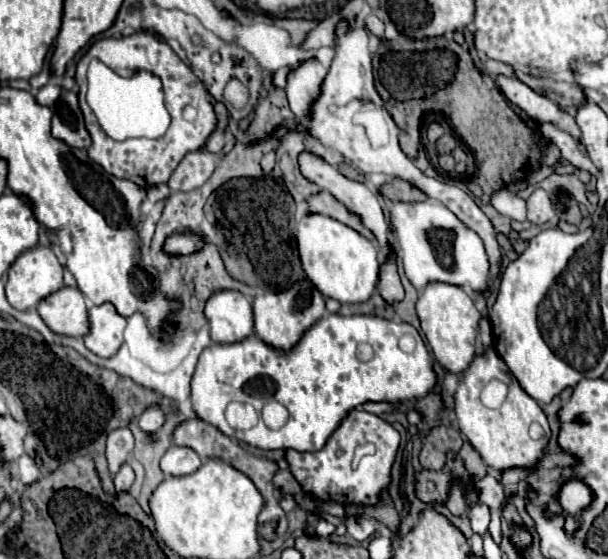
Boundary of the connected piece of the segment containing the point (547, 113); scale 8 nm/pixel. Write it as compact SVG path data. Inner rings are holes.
M497 77L497 85L499 89L503 91L503 95L513 103L517 105L519 109L523 109L527 113L527 117L531 121L535 121L535 125L541 125L541 123L553 123L555 127L559 127L561 131L569 133L575 141L577 141L577 147L583 155L587 155L587 149L581 141L581 131L575 123L575 117L569 115L567 111L563 111L559 105L555 105L551 99L531 91L525 83L521 83L519 79L515 77Z

